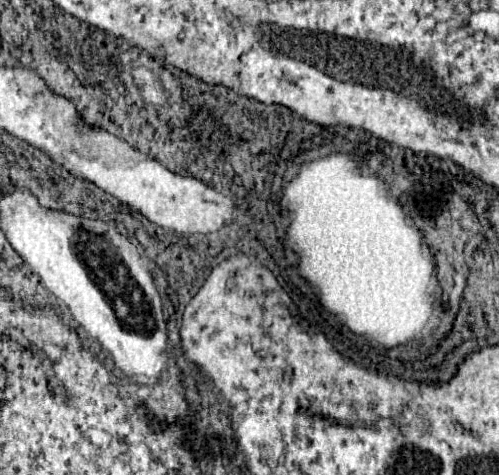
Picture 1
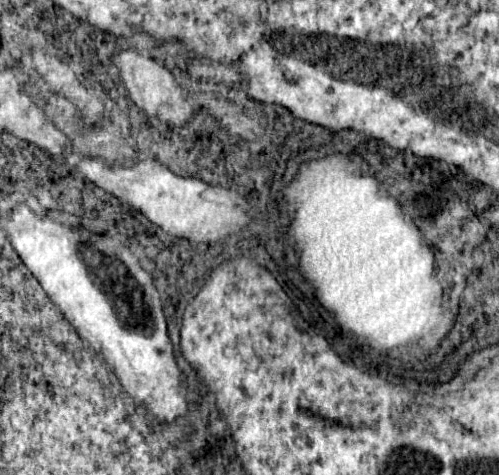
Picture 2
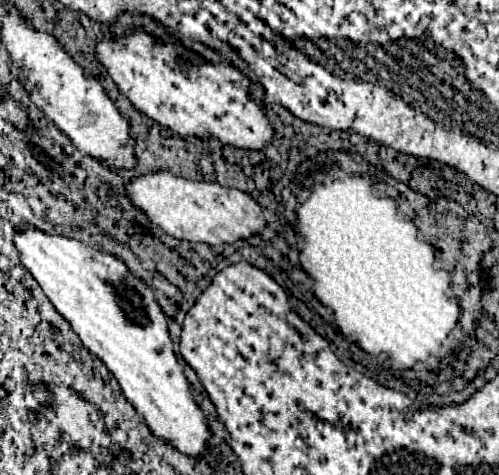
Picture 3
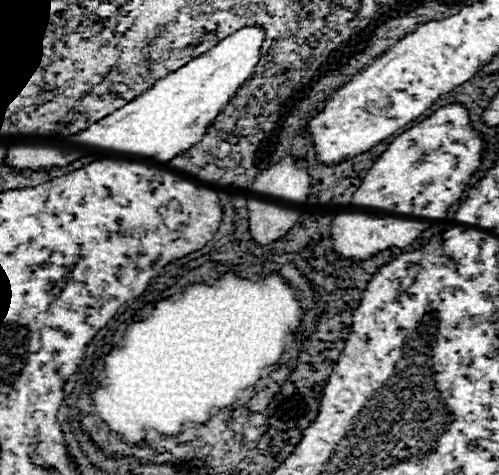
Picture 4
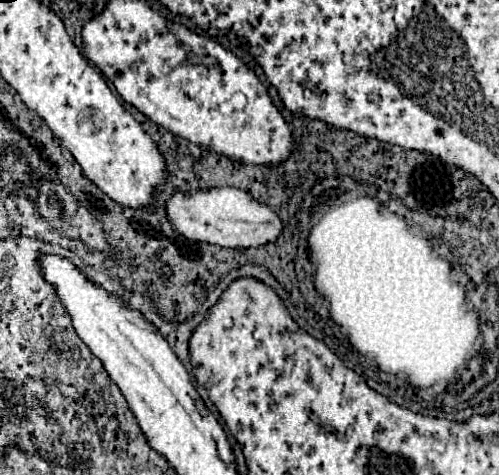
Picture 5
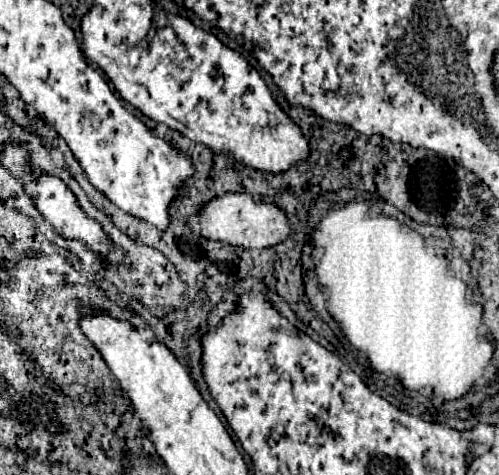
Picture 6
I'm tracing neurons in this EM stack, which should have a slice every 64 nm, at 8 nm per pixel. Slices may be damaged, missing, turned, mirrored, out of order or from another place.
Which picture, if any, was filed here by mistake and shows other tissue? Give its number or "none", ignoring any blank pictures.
none

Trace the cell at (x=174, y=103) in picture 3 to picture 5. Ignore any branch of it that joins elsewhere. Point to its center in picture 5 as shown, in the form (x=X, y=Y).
(x=190, y=86)

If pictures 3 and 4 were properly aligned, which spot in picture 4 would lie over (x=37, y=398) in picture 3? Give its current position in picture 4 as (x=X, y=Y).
(x=105, y=29)

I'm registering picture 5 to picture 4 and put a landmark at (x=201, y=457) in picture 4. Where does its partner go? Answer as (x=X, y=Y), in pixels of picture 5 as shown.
(x=482, y=268)

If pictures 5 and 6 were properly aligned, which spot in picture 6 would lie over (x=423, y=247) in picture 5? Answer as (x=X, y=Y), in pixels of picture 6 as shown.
(x=423, y=247)

